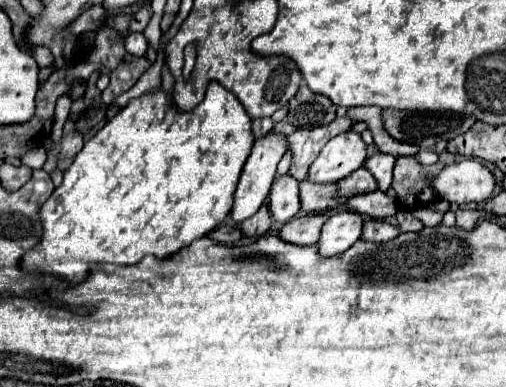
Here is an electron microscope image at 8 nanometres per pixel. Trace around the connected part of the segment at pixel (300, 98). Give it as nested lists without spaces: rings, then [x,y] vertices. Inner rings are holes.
[[[304,84],[288,102],[286,120],[296,128],[316,128],[330,124],[336,118],[336,106],[322,94],[310,92]]]

